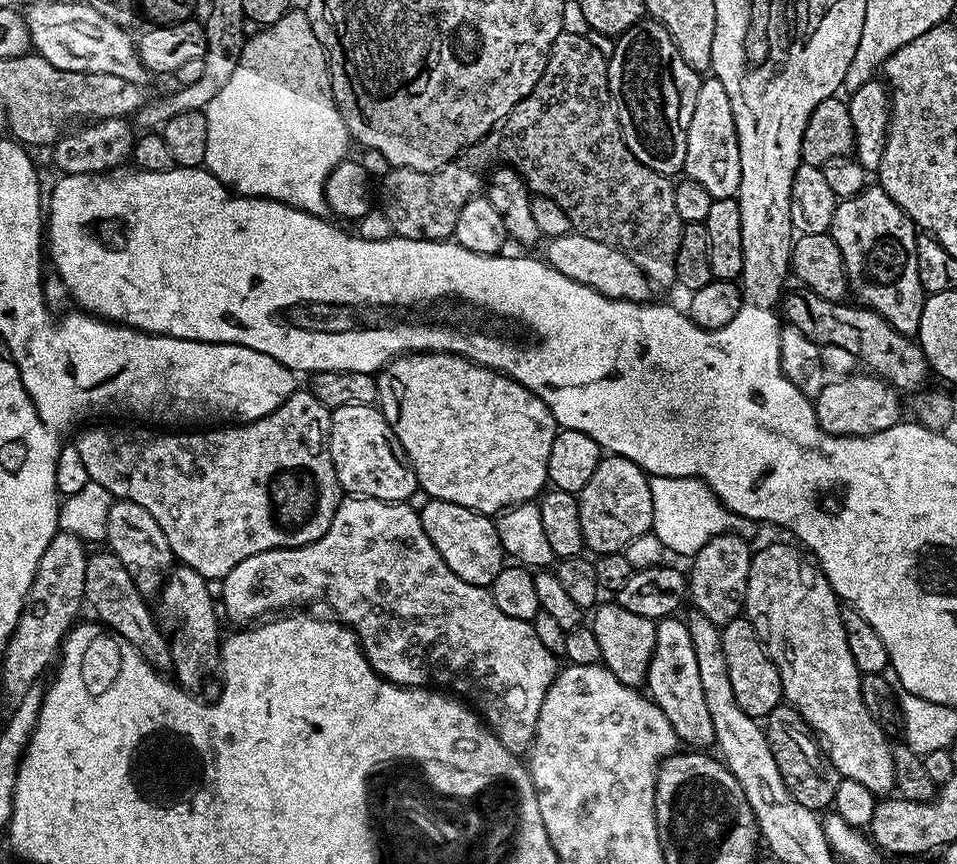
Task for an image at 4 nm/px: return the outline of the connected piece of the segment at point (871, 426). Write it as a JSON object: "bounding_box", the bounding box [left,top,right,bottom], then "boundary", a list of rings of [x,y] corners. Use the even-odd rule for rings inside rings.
{"bounding_box":[815,374,901,436],"boundary":[[[851,374],[825,383],[823,390],[815,396],[816,417],[820,429],[834,436],[868,436],[901,423],[900,396],[882,376]]]}

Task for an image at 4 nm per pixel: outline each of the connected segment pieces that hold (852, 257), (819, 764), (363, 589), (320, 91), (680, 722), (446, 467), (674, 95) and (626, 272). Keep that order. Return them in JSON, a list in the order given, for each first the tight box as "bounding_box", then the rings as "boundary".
[{"bounding_box":[830,186,926,337],"boundary":[[[869,186],[837,203],[830,234],[842,254],[851,295],[856,295],[863,307],[886,318],[894,330],[915,337],[920,331],[926,293],[918,278],[918,229],[908,215],[883,188]]]},{"bounding_box":[763,702,842,813],"boundary":[[[781,702],[774,710],[770,710],[763,730],[770,742],[770,754],[774,754],[774,763],[778,765],[778,774],[782,774],[782,782],[786,782],[786,790],[790,790],[792,797],[802,802],[802,806],[819,813],[820,808],[832,808],[834,790],[838,790],[838,782],[842,777],[824,755],[819,743],[800,723],[801,718],[795,708],[787,702]]]},{"bounding_box":[219,495,558,754],"boundary":[[[349,495],[347,498],[341,499],[338,510],[334,514],[334,522],[330,522],[330,530],[326,530],[326,534],[322,534],[322,538],[318,538],[318,542],[310,542],[301,548],[266,550],[262,554],[254,554],[242,562],[238,562],[238,566],[234,566],[234,570],[230,570],[230,574],[226,574],[219,585],[219,588],[221,587],[220,592],[224,595],[223,611],[225,608],[232,620],[256,622],[277,610],[292,610],[295,609],[292,608],[295,604],[308,604],[315,596],[321,596],[336,611],[333,612],[335,619],[348,625],[356,633],[360,639],[360,646],[364,650],[365,658],[370,662],[372,669],[379,674],[380,679],[389,680],[392,684],[401,684],[404,688],[451,690],[461,701],[467,702],[475,709],[481,721],[513,754],[523,753],[531,745],[532,735],[536,732],[538,710],[542,710],[546,690],[550,690],[556,677],[558,671],[557,657],[553,656],[550,650],[546,650],[546,646],[542,646],[538,634],[534,634],[532,623],[527,620],[510,618],[510,614],[502,614],[502,610],[498,610],[488,588],[479,588],[462,578],[458,578],[458,574],[454,574],[454,570],[450,570],[450,566],[446,566],[442,554],[438,554],[438,550],[434,550],[434,542],[430,542],[430,538],[426,538],[426,530],[422,530],[419,511],[415,507],[412,509],[412,506],[408,502],[375,500],[369,496]]]},{"bounding_box":[203,10,350,216],"boundary":[[[289,10],[282,18],[278,18],[278,22],[261,27],[257,31],[260,32],[257,36],[249,35],[245,39],[242,58],[238,58],[238,67],[234,69],[233,76],[226,82],[226,86],[222,86],[222,90],[218,90],[218,94],[214,94],[214,99],[207,104],[203,111],[208,127],[203,167],[207,168],[213,176],[217,176],[224,183],[224,187],[233,193],[242,196],[260,196],[263,200],[277,200],[290,205],[291,208],[301,208],[303,212],[324,216],[329,211],[328,203],[324,197],[326,178],[334,170],[334,166],[338,166],[341,160],[349,155],[350,137],[348,127],[344,124],[342,114],[332,96],[332,82],[328,74],[328,57],[324,55],[324,47],[320,45],[310,26],[307,11],[296,11]]]},{"bounding_box":[647,615,716,750],"boundary":[[[679,615],[666,616],[656,621],[654,648],[648,663],[647,695],[666,714],[677,741],[692,750],[708,750],[716,743],[714,722],[710,722],[710,710],[702,691],[698,675],[698,661],[694,655],[694,642],[690,642],[690,630]]]},{"bounding_box":[375,352,558,517],"boundary":[[[410,352],[402,356],[397,356],[395,360],[391,360],[389,364],[385,364],[379,372],[375,373],[376,385],[378,386],[378,407],[380,412],[386,418],[386,422],[390,426],[392,435],[395,436],[399,451],[406,457],[407,463],[414,470],[416,475],[416,483],[421,493],[425,492],[425,497],[433,500],[441,500],[442,502],[454,502],[458,506],[466,506],[470,510],[480,512],[484,516],[495,517],[497,514],[516,507],[517,504],[527,504],[535,501],[537,497],[545,491],[546,485],[549,483],[548,467],[550,466],[550,446],[554,446],[554,438],[558,431],[558,425],[554,414],[550,414],[550,410],[546,406],[546,402],[542,402],[542,398],[538,398],[530,390],[526,390],[526,386],[522,386],[518,382],[514,382],[509,376],[505,376],[502,372],[496,372],[492,368],[487,368],[481,364],[475,364],[472,360],[467,360],[465,356],[456,356],[452,352]]]},{"bounding_box":[607,18,702,178],"boundary":[[[642,18],[634,26],[630,26],[630,30],[626,30],[621,36],[615,37],[612,48],[612,56],[607,57],[608,62],[608,88],[612,91],[612,98],[616,105],[616,117],[620,119],[620,133],[624,135],[626,146],[630,150],[630,154],[634,154],[634,158],[638,158],[638,162],[642,162],[646,166],[650,166],[650,170],[654,170],[658,174],[669,178],[675,177],[677,174],[683,173],[684,159],[686,158],[686,134],[690,126],[690,118],[694,114],[694,102],[698,99],[698,86],[700,85],[702,76],[696,72],[682,58],[682,54],[678,50],[676,43],[670,38],[668,31],[662,27],[657,20],[651,18]]]},{"bounding_box":[543,230,650,302],"boundary":[[[575,230],[545,239],[543,259],[558,274],[566,274],[582,286],[590,286],[598,294],[609,296],[611,300],[634,300],[644,302],[649,299],[650,285],[646,274],[622,250],[594,238],[586,238]]]}]

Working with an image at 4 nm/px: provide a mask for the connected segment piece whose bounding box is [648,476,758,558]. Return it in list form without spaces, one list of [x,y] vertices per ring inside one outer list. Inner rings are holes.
[[[654,476],[649,479],[650,498],[654,502],[654,518],[652,519],[652,533],[662,542],[662,546],[669,553],[677,552],[680,556],[691,558],[710,538],[720,536],[724,532],[732,532],[735,536],[752,538],[758,528],[757,521],[748,520],[728,511],[717,496],[710,491],[703,480],[695,476]]]

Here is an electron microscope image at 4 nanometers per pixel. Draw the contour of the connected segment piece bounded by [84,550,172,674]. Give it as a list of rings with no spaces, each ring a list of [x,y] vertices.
[[[107,550],[91,553],[86,564],[84,583],[86,585],[85,603],[96,614],[95,619],[109,631],[126,638],[157,672],[167,673],[172,668],[172,645],[169,637],[162,631],[153,609],[152,612],[148,609],[147,599],[134,585],[130,572],[117,556]]]

